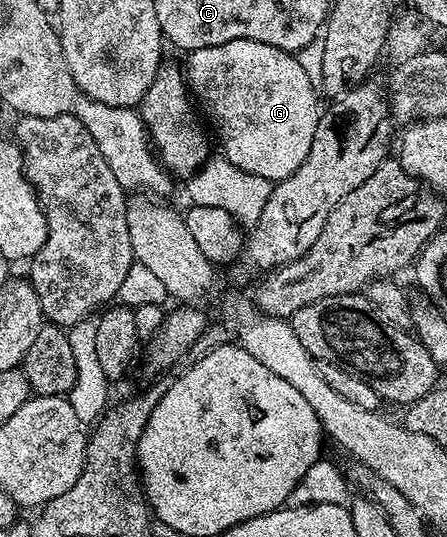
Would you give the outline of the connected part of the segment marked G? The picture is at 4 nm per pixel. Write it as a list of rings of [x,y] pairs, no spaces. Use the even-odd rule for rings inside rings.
[[[238,39],[225,41],[225,45],[213,45],[209,49],[197,49],[190,52],[186,59],[185,74],[190,94],[211,110],[219,126],[219,143],[223,146],[220,147],[221,154],[237,165],[237,169],[278,181],[292,175],[306,161],[309,145],[313,145],[313,133],[317,133],[319,124],[320,96],[292,52],[265,45],[261,41]]]

